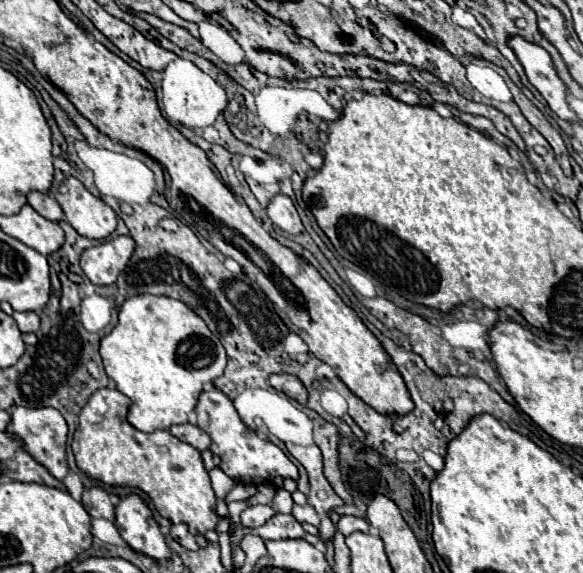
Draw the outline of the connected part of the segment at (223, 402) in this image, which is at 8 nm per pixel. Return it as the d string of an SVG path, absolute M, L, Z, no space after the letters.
M212 388L210 392L202 392L198 398L198 404L196 404L196 416L198 416L196 426L202 428L212 438L212 446L210 446L212 454L220 456L220 460L222 460L218 464L218 468L234 482L268 484L276 476L298 480L298 468L292 464L292 460L288 456L284 456L284 452L276 444L272 444L270 440L262 440L256 432L246 428L246 424L240 420L238 412L236 412L232 400L224 392L220 392L216 388Z

